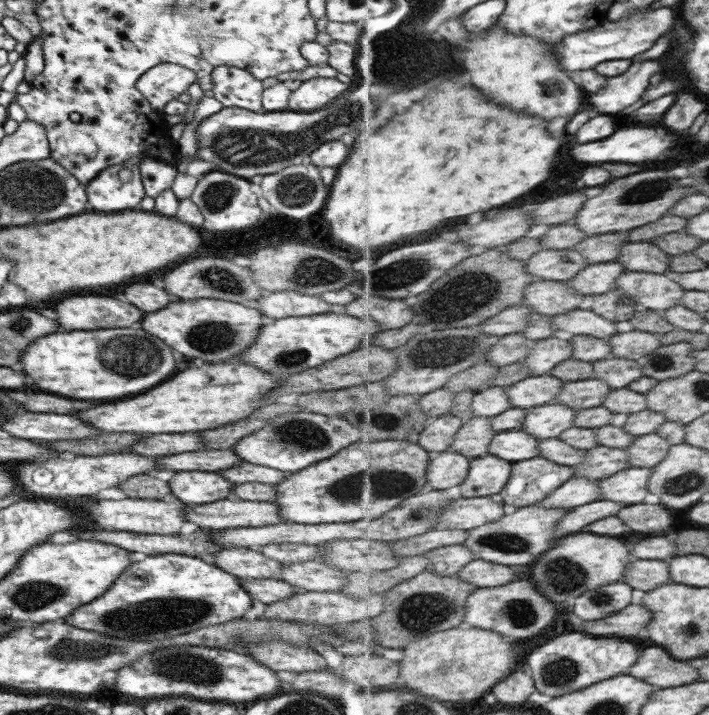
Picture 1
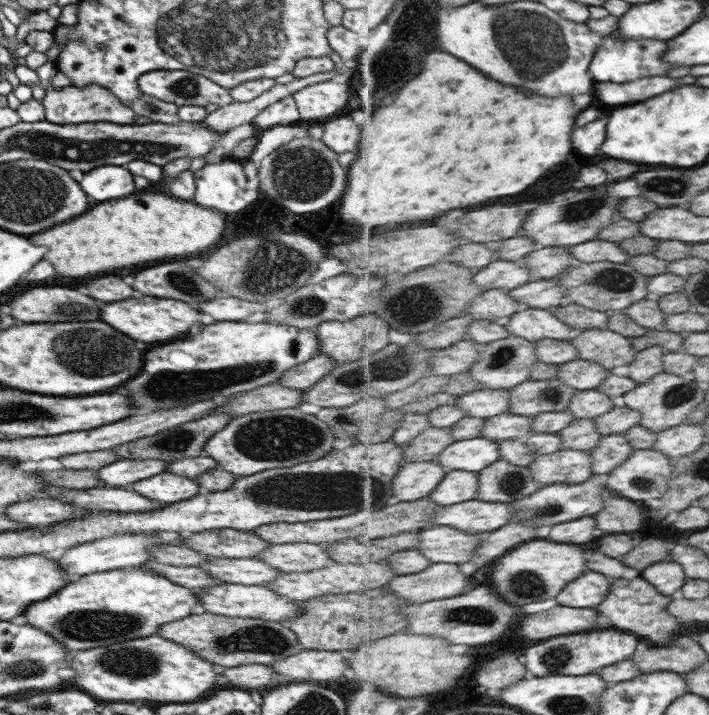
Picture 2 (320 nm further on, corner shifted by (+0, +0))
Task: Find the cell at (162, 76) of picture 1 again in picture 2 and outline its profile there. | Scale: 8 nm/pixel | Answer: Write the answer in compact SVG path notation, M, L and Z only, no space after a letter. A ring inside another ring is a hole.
M152 70L144 72L137 80L137 87L139 87L141 93L176 104L177 107L204 107L206 104L215 104L215 106L222 107L234 102L226 88L217 86L211 80L199 76L195 73L195 70Z

